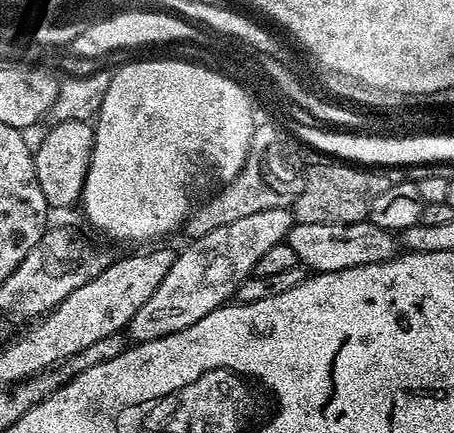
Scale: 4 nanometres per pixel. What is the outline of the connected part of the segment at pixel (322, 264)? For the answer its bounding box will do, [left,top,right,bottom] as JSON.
[285,219,401,274]

